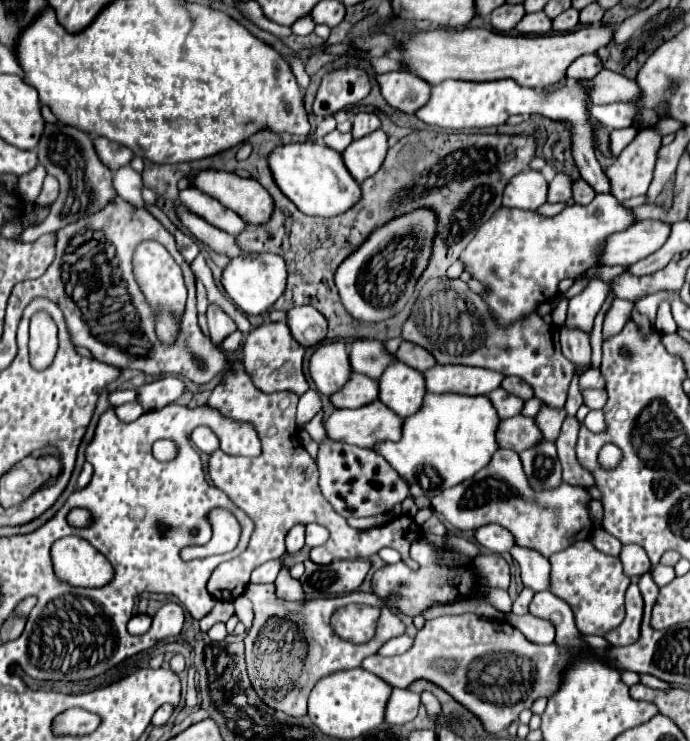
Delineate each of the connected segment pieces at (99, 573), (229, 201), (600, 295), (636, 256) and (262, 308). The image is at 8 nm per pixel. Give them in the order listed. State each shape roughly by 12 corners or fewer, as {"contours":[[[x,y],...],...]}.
{"contours":[[[80,537],[58,539],[54,575],[72,587],[102,587],[112,565]],[[202,169],[190,183],[246,223],[272,219],[274,199],[256,179]],[[592,279],[570,299],[562,327],[592,335],[608,297],[608,283]],[[646,219],[612,235],[600,265],[632,265],[658,251],[672,225]],[[244,253],[222,273],[246,315],[264,315],[286,289],[280,255]]]}

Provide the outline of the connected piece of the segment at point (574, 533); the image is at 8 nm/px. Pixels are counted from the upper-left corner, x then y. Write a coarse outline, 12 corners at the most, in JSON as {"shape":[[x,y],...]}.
{"shape":[[498,449],[432,497],[460,531],[498,523],[550,557],[590,537],[586,489],[528,487]]}

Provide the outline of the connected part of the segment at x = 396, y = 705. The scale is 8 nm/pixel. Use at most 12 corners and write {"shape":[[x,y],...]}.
{"shape":[[394,689],[386,721],[408,723],[418,715],[420,695]]}

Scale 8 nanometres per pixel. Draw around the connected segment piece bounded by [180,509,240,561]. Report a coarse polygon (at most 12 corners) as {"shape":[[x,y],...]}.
{"shape":[[230,511],[210,513],[212,539],[186,547],[184,561],[228,553],[238,545],[240,525]]}

